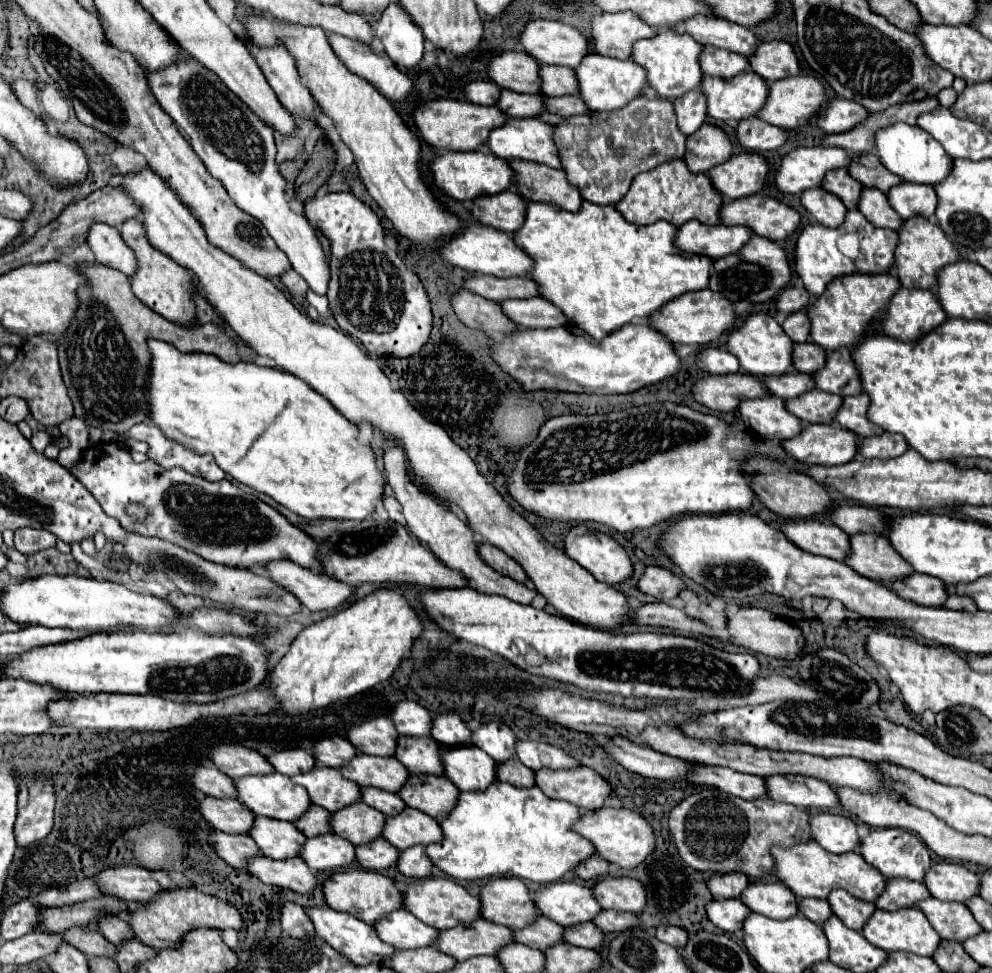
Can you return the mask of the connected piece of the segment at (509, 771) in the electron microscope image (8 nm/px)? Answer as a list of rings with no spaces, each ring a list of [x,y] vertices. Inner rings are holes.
[[[512,758],[504,764],[498,764],[498,780],[514,784],[516,788],[532,788],[536,784],[536,772],[520,764],[518,758]]]

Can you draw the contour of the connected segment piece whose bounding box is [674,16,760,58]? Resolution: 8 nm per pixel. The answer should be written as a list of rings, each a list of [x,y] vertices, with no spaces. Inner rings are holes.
[[[696,16],[694,20],[686,20],[680,24],[680,28],[674,28],[676,32],[686,32],[690,36],[696,36],[696,40],[704,46],[724,48],[742,56],[752,56],[758,48],[758,38],[744,26],[732,24],[724,18],[704,18]]]

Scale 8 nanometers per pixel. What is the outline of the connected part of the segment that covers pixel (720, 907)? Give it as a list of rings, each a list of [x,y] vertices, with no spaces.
[[[740,898],[714,900],[706,906],[706,912],[708,912],[710,922],[724,932],[742,930],[744,920],[752,914],[752,910]]]

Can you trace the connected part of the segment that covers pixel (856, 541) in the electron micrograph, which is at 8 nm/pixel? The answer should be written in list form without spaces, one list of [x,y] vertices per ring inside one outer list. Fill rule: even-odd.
[[[856,534],[850,536],[850,556],[846,558],[850,568],[856,568],[866,578],[888,582],[908,576],[914,568],[892,548],[886,536]]]

